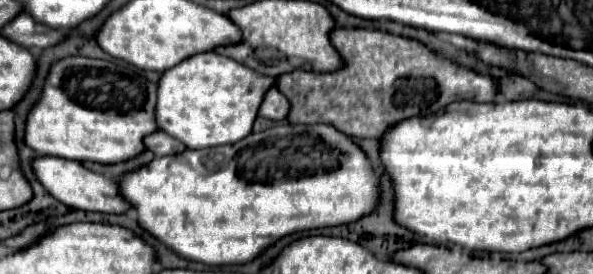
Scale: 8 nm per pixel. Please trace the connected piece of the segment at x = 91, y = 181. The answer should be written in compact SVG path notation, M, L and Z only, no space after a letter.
M41 156L33 160L33 168L41 184L47 188L51 196L55 196L59 202L73 210L85 210L85 212L103 212L103 214L123 214L131 210L129 202L119 194L119 182L113 178L99 176L87 168L83 168L81 162L55 158L55 156Z

